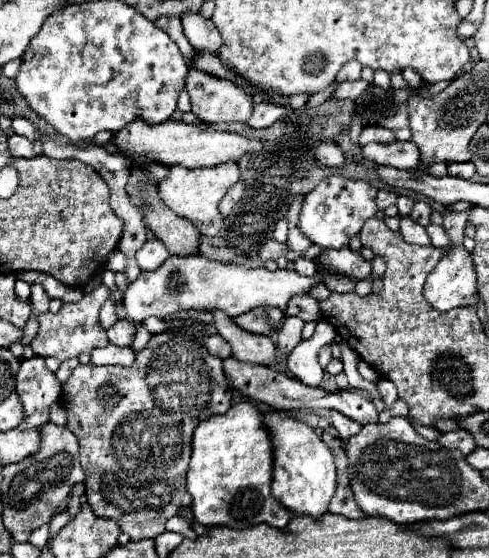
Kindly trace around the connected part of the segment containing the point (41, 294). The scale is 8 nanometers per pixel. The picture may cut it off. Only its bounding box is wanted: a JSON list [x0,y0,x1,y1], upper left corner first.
[31,283,49,323]

